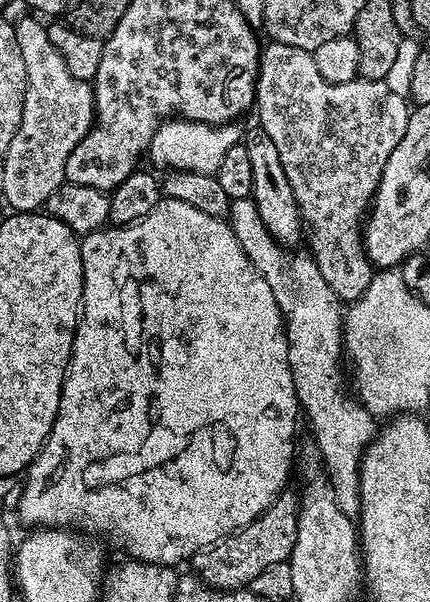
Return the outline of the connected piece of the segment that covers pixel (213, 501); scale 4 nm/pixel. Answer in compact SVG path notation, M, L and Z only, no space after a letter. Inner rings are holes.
M164 198L138 223L87 232L80 243L82 303L70 366L66 370L56 422L42 443L38 457L24 473L26 481L18 500L18 516L24 523L34 524L30 526L35 529L65 528L86 534L99 532L112 543L119 544L131 560L178 566L181 560L189 561L200 550L260 518L260 514L267 512L287 487L290 463L296 460L294 431L298 428L300 405L288 362L286 321L282 318L280 306L276 306L272 286L268 286L266 277L258 273L258 267L250 261L248 254L244 254L229 223L221 216L213 217L196 210L188 202Z

